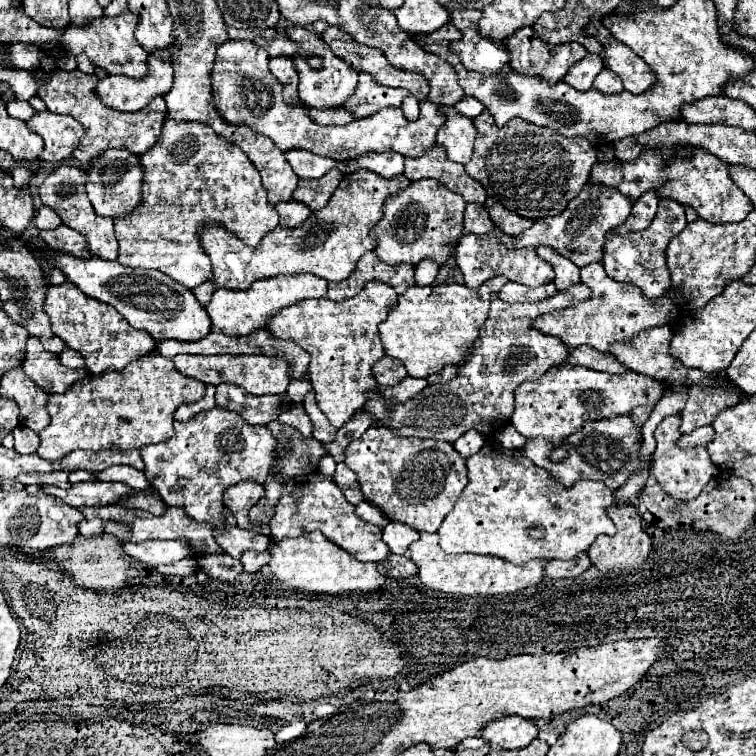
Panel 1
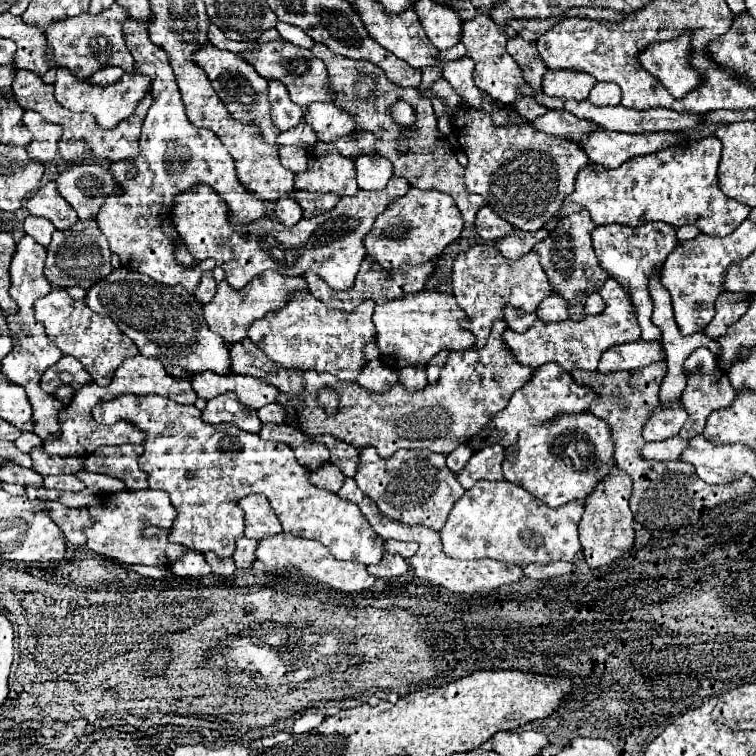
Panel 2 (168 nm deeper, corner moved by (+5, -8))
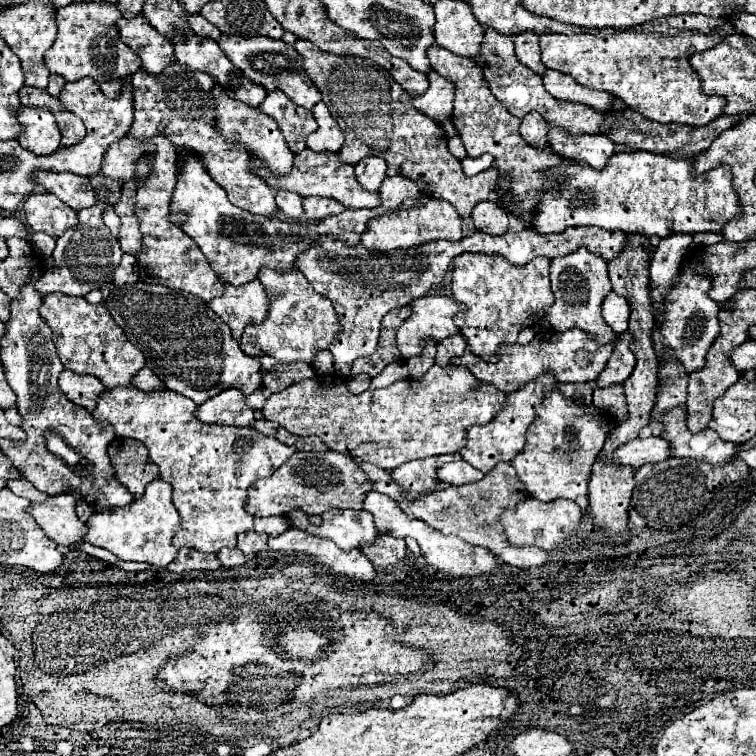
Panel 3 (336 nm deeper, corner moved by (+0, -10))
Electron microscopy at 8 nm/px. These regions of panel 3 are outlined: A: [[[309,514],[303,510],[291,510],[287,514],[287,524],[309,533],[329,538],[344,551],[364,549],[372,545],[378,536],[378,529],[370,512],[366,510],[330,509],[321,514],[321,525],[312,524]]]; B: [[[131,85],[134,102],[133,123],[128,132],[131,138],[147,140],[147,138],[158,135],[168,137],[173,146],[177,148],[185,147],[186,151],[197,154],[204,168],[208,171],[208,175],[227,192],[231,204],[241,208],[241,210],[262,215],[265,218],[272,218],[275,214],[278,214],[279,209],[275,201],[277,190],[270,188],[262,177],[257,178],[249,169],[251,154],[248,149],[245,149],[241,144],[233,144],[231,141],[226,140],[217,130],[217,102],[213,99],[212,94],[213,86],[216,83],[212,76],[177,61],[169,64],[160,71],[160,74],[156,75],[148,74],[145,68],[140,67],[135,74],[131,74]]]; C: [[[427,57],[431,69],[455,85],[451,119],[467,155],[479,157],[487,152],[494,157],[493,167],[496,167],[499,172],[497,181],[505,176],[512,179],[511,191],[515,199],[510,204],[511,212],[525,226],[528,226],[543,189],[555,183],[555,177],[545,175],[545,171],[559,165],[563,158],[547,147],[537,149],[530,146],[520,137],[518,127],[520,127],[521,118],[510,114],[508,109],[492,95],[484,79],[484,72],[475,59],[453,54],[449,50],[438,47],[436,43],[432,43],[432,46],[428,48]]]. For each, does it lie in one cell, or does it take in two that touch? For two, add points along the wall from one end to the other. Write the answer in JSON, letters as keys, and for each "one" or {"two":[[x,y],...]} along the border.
{"A":"one","B":"one","C":"one"}

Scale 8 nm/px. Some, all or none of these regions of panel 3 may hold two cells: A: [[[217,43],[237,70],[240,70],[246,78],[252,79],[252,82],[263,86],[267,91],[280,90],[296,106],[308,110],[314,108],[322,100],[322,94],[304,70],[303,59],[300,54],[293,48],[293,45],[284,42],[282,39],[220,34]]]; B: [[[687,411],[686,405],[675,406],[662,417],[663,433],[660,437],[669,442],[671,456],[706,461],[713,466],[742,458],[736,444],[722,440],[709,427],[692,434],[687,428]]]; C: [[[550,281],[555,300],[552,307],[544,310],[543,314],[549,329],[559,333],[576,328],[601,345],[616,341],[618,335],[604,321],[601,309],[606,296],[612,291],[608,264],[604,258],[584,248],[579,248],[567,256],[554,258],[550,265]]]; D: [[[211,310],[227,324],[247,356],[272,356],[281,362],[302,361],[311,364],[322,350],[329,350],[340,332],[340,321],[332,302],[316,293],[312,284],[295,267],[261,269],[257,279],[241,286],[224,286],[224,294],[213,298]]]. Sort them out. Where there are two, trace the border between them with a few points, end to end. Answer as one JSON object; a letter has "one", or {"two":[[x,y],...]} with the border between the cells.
{"A":"one","B":"one","C":"one","D":{"two":[[257,278],[268,296],[267,312],[260,323],[249,324],[243,328],[239,341]]}}

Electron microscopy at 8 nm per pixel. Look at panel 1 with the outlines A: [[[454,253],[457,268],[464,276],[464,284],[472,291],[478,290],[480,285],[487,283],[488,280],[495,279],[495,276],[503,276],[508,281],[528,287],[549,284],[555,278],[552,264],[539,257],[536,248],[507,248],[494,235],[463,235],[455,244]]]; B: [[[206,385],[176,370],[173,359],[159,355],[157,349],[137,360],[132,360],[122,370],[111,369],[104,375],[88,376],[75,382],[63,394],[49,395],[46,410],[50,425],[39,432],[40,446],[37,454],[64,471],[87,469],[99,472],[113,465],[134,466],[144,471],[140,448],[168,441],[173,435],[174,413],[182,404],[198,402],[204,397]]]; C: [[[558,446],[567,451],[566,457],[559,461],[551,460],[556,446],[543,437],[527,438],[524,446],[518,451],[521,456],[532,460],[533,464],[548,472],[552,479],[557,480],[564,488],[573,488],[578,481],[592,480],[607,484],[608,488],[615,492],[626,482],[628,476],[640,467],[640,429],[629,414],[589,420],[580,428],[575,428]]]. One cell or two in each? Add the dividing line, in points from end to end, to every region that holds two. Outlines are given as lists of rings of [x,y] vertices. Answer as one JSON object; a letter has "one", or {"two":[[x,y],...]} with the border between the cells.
{"A":"one","B":{"two":[[138,449],[123,449],[116,446],[95,451],[74,449],[57,464]]},"C":"one"}

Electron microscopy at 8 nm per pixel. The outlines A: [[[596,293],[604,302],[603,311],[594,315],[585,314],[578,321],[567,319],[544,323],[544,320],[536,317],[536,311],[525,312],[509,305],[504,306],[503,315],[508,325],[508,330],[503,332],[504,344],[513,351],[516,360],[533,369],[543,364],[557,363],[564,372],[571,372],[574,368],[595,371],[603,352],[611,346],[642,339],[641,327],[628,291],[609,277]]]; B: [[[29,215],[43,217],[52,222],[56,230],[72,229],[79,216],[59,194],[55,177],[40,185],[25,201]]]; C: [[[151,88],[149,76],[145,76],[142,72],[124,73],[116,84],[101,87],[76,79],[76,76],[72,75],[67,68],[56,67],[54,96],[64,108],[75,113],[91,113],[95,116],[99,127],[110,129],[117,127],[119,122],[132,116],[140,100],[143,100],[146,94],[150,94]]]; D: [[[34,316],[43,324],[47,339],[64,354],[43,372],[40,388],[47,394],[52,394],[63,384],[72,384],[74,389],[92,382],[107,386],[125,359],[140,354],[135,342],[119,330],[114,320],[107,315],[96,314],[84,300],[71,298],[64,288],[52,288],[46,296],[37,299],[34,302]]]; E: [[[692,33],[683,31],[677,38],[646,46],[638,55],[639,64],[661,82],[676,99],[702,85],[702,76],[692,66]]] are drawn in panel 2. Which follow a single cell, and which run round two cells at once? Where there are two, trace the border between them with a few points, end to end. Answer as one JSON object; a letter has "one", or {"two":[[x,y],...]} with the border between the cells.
{"A":{"two":[[537,318],[522,332],[508,329]]},"B":"one","C":"one","D":{"two":[[64,355],[74,357],[92,381]]},"E":"one"}

